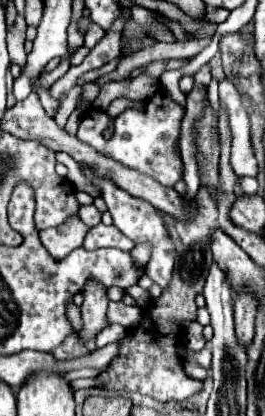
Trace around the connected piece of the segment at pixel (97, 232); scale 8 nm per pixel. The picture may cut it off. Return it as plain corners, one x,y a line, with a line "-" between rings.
96,225
88,231
84,247
86,249
100,249
100,247
118,247
122,251
130,251
134,249
134,241
128,239
124,233
120,233
114,225
106,227
106,225

